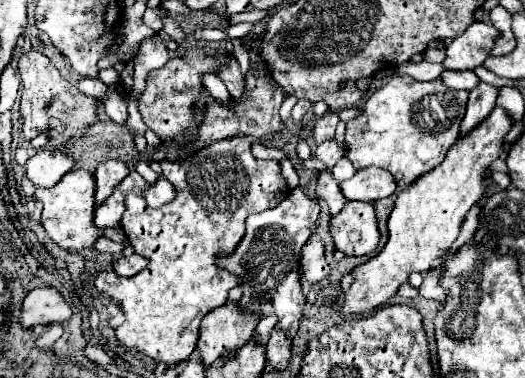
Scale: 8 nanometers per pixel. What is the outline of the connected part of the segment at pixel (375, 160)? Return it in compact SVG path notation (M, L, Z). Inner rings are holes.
M391 76L385 86L361 100L357 106L361 114L347 122L347 158L355 164L355 168L379 166L383 170L389 170L399 184L413 184L419 176L437 168L445 160L449 148L455 144L467 96L467 90L449 90L441 84L441 80L419 82L411 76Z

